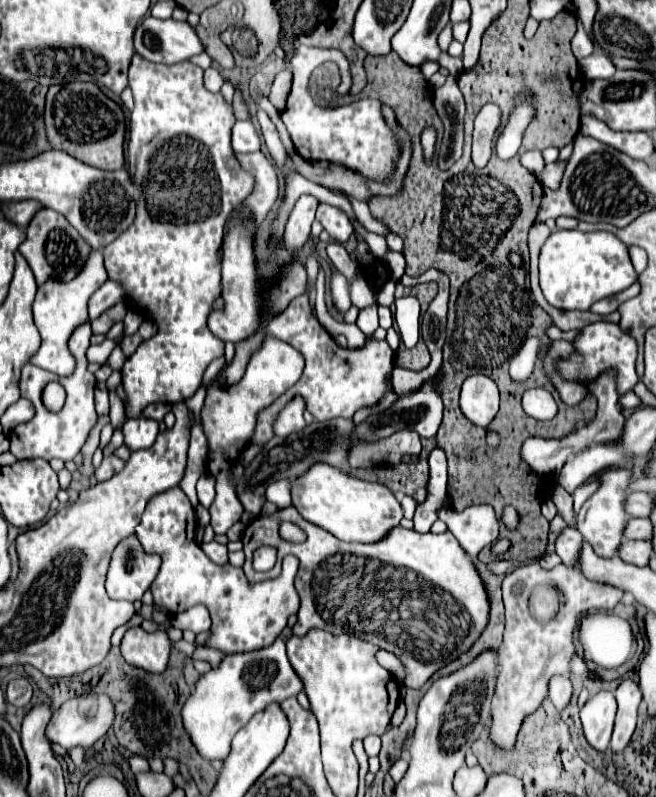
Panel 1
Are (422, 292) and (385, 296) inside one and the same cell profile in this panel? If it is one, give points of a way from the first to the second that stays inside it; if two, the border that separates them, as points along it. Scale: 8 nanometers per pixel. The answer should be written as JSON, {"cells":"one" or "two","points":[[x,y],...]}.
{"cells":"two","points":[[395,279],[395,301]]}

